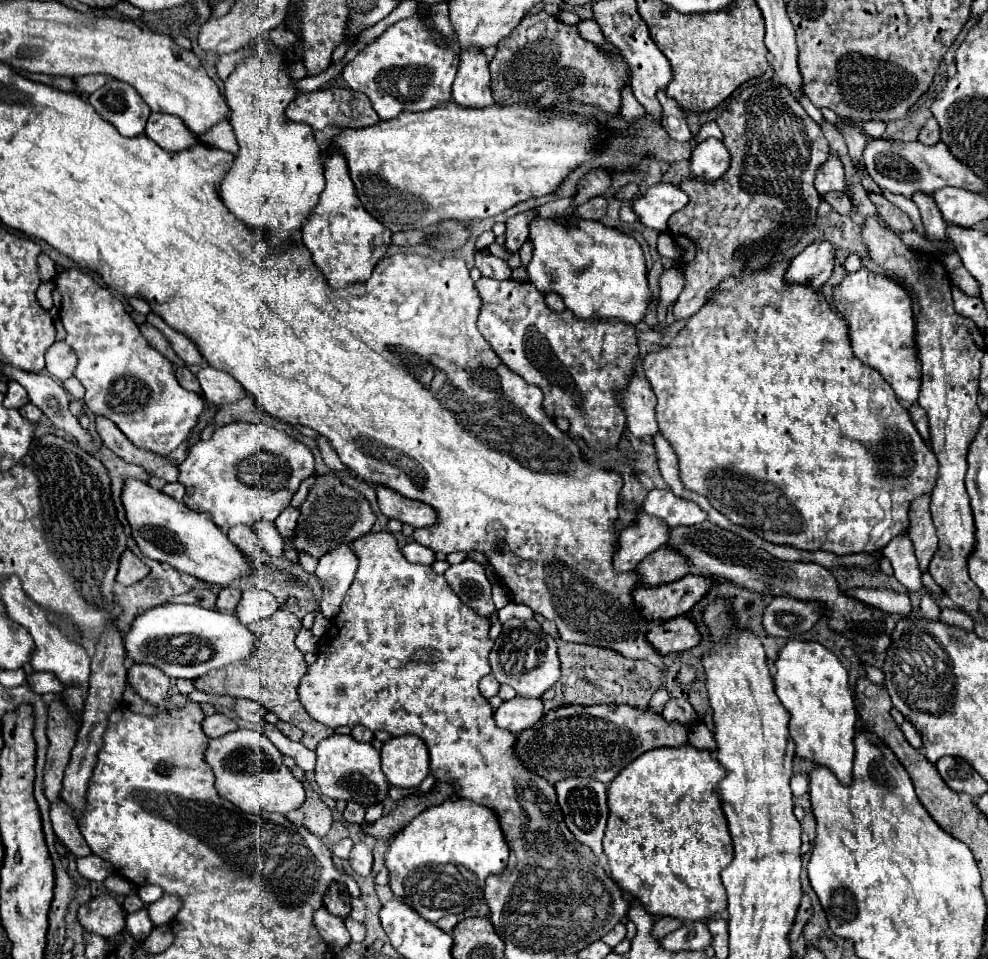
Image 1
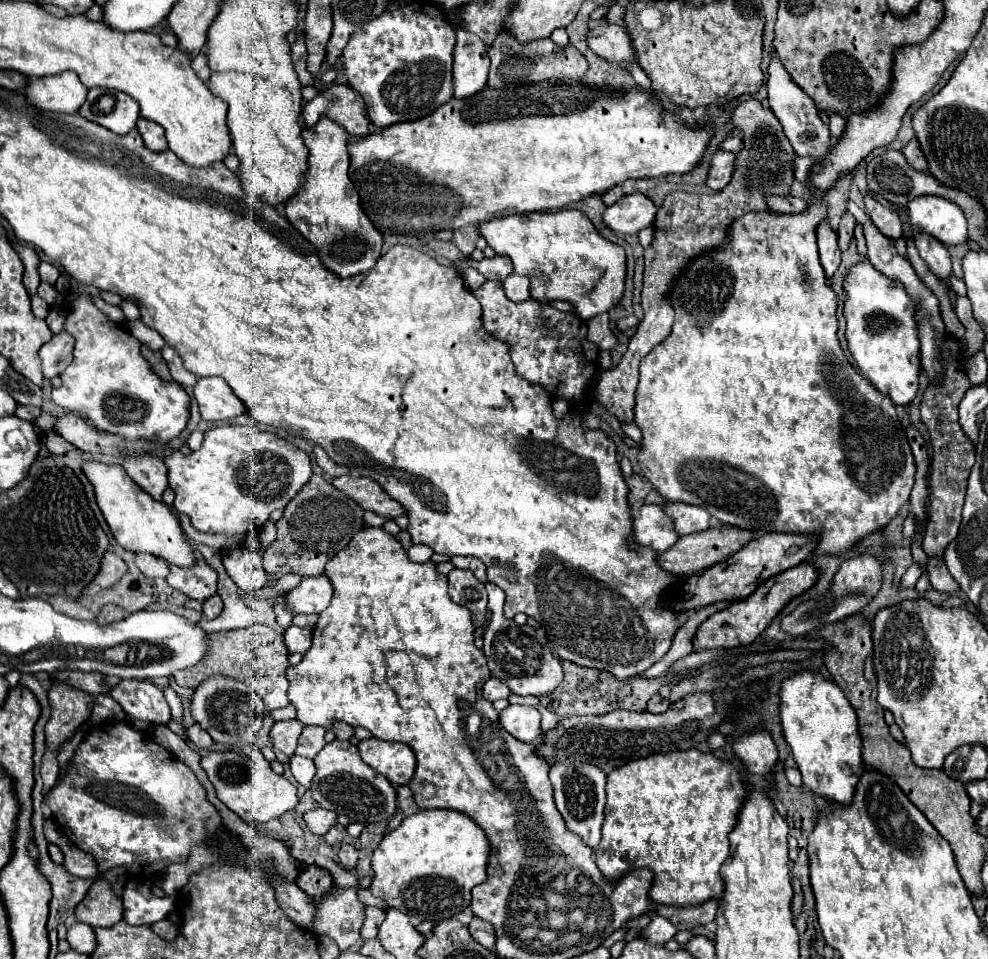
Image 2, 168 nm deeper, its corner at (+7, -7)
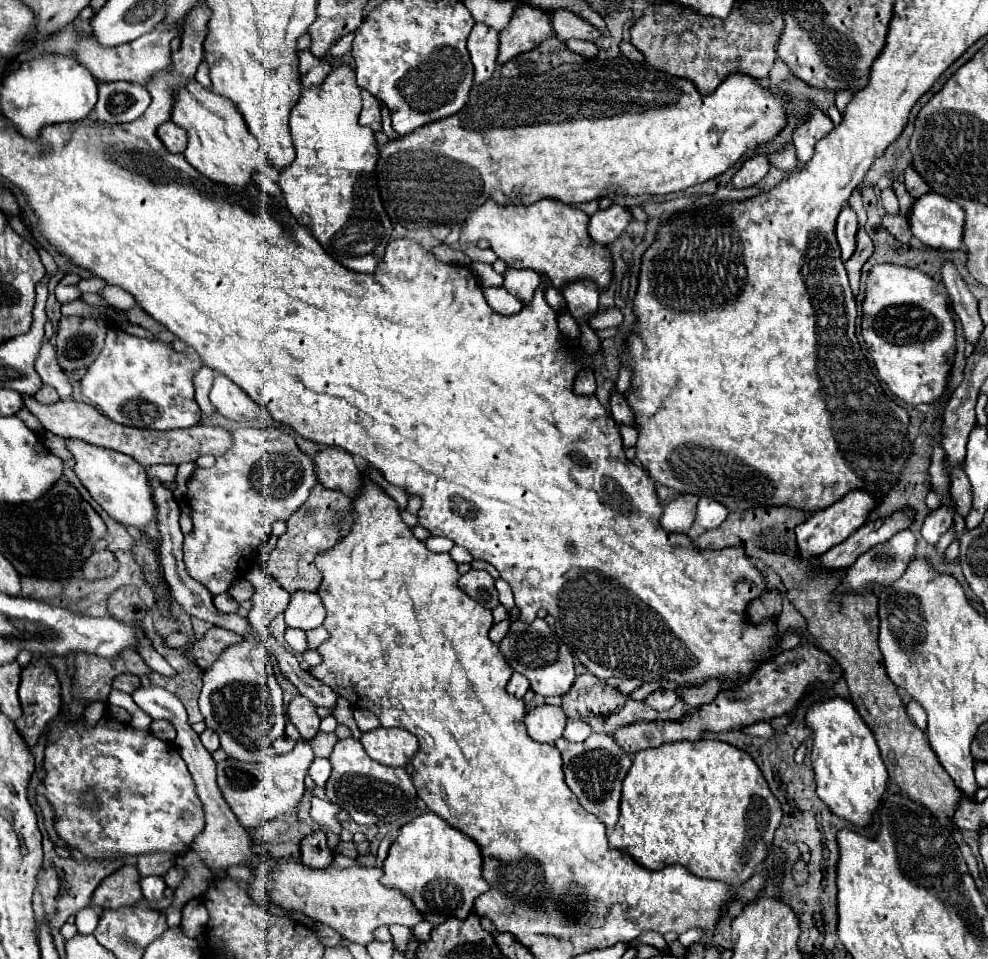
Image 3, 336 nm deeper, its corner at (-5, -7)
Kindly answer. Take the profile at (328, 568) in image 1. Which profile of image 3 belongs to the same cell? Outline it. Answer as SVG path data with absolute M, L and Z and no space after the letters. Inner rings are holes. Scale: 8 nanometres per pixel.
M295 591L285 609L285 623L289 627L299 627L303 631L319 627L325 619L325 607L319 593Z

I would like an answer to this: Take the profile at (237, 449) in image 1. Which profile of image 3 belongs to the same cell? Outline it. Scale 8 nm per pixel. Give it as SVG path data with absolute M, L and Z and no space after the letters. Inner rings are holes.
M239 427L231 431L233 445L217 457L213 467L195 469L187 481L187 503L193 507L193 531L185 535L183 553L187 575L197 583L205 585L211 595L229 591L237 577L243 577L249 567L249 555L271 535L271 527L279 519L289 519L309 497L313 485L317 485L315 461L305 455L295 439L277 429L259 427Z

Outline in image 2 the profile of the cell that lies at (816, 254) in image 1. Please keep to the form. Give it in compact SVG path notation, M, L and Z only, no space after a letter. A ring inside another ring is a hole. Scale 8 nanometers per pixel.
M823 221L817 227L817 245L819 245L819 255L821 255L821 265L825 267L825 275L831 277L841 261L841 251L837 245L837 233L831 229L827 221Z

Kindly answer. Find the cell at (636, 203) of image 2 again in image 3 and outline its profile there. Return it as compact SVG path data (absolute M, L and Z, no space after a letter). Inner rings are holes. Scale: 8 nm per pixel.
M611 205L605 211L597 211L589 221L589 233L593 235L593 241L611 245L633 221L631 209L623 205Z

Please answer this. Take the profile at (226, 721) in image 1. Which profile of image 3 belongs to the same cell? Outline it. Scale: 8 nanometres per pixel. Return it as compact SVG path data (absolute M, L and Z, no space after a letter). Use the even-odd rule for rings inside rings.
M205 729L201 735L201 743L203 743L203 747L207 749L207 751L217 751L219 749L219 737L217 737L217 733L215 731L211 731L211 729Z

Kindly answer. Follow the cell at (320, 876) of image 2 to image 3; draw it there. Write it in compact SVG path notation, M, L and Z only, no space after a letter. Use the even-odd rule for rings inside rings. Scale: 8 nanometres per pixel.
M315 831L303 839L301 861L311 869L325 869L333 863L333 853L327 847L325 835L321 831Z

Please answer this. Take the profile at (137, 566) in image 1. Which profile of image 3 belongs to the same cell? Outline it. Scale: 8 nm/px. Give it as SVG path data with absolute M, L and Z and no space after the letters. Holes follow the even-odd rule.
M99 549L99 551L95 551L95 553L89 557L89 563L85 563L83 575L85 575L87 579L95 581L95 579L111 577L113 571L117 571L117 569L119 569L117 557L115 557L111 551Z

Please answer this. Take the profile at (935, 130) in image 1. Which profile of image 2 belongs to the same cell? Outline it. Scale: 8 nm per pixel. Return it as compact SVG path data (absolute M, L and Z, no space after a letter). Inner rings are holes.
M911 139L901 153L905 155L905 159L909 161L909 165L911 165L913 169L921 171L921 167L927 167L927 161L925 161L925 157L923 157L919 145L917 145L917 139Z

